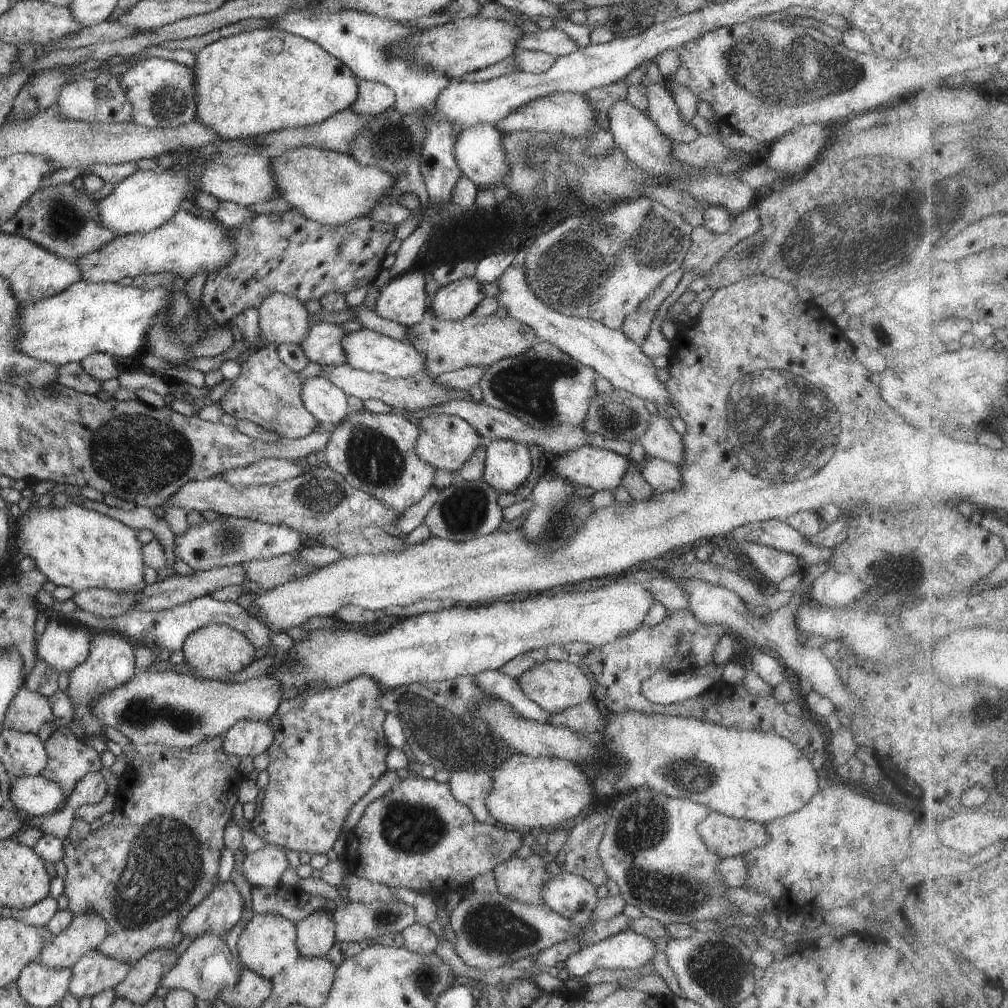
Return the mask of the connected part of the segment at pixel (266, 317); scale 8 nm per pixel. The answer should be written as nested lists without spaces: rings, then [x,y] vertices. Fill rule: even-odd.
[[[275,292],[261,300],[259,310],[260,334],[268,343],[276,346],[282,343],[300,344],[304,340],[305,332],[311,328],[309,313],[305,304],[296,297]]]

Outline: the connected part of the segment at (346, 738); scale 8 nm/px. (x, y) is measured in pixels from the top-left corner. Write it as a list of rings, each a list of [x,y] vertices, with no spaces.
[[[362,676],[353,678],[343,685],[339,685],[333,689],[320,689],[318,692],[312,695],[306,695],[305,693],[299,693],[294,699],[289,701],[282,701],[276,712],[269,718],[268,723],[274,733],[274,740],[266,751],[270,756],[270,764],[267,767],[269,774],[269,783],[265,790],[265,797],[262,803],[262,809],[258,811],[256,816],[250,822],[253,831],[268,845],[276,845],[277,847],[283,847],[284,849],[290,848],[296,852],[308,852],[308,854],[315,855],[318,853],[327,853],[333,848],[334,842],[339,836],[342,824],[345,821],[346,816],[350,812],[350,809],[360,798],[362,798],[375,782],[383,776],[386,772],[386,764],[384,759],[391,750],[388,744],[385,730],[383,729],[383,722],[385,716],[388,714],[383,708],[380,708],[377,704],[377,698],[384,692],[384,688],[380,686],[374,679],[370,679],[369,676]]]

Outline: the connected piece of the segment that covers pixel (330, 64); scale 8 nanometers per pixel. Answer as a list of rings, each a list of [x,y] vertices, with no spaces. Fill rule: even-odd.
[[[274,27],[222,37],[202,48],[195,58],[195,118],[220,139],[252,140],[288,127],[320,124],[335,112],[349,108],[357,97],[357,78],[345,64],[313,40]]]

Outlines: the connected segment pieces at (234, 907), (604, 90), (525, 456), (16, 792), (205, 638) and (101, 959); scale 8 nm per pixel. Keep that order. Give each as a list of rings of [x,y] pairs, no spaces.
[[[232,880],[218,882],[181,920],[181,933],[192,940],[206,933],[225,938],[226,930],[230,932],[240,920],[243,906],[242,895]]]
[[[622,78],[612,84],[605,84],[598,88],[592,88],[584,94],[586,101],[594,110],[594,125],[600,130],[610,131],[609,108],[618,101],[627,99],[628,84],[626,78]]]
[[[502,439],[486,441],[485,444],[482,480],[500,493],[516,493],[532,470],[528,446]]]
[[[26,775],[13,780],[9,799],[24,814],[44,816],[64,808],[68,797],[53,780],[42,775]]]
[[[216,623],[202,625],[191,632],[184,639],[182,650],[185,654],[185,664],[192,672],[201,674],[204,679],[212,680],[221,680],[222,677],[229,679],[243,671],[245,666],[252,664],[256,659],[254,657],[256,647],[243,632],[231,626]]]
[[[96,949],[84,953],[72,969],[68,993],[80,1000],[82,997],[93,997],[103,990],[113,989],[128,976],[131,965],[106,956]]]

